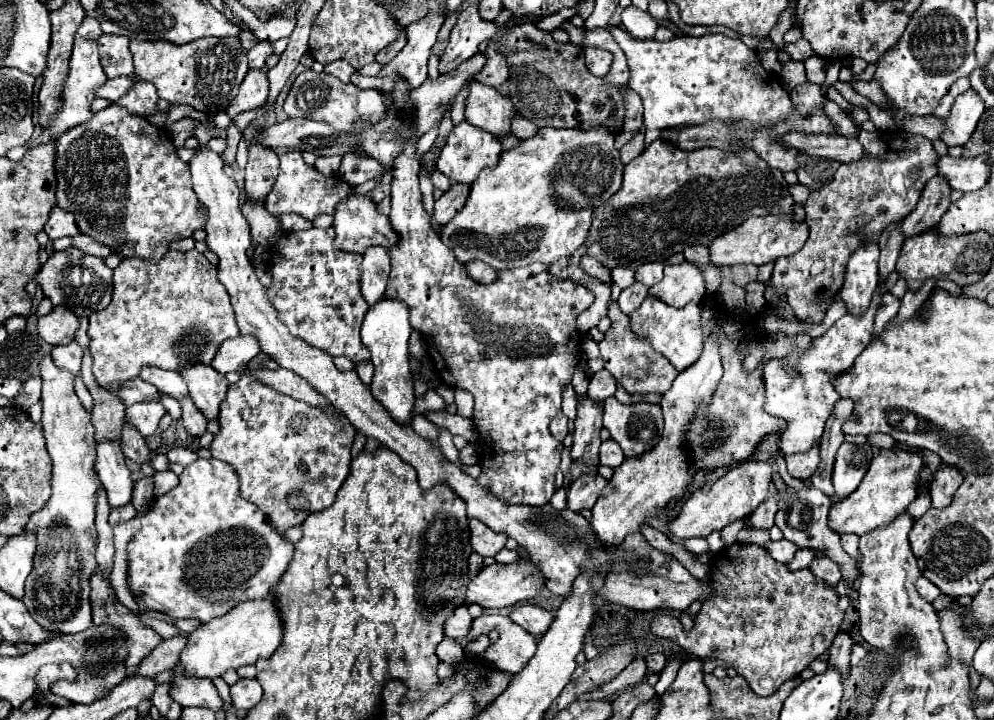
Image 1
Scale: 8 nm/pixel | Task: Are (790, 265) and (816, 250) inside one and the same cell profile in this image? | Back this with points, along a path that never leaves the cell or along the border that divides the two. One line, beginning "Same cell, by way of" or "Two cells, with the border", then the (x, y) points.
Same cell, by way of (803, 253)

